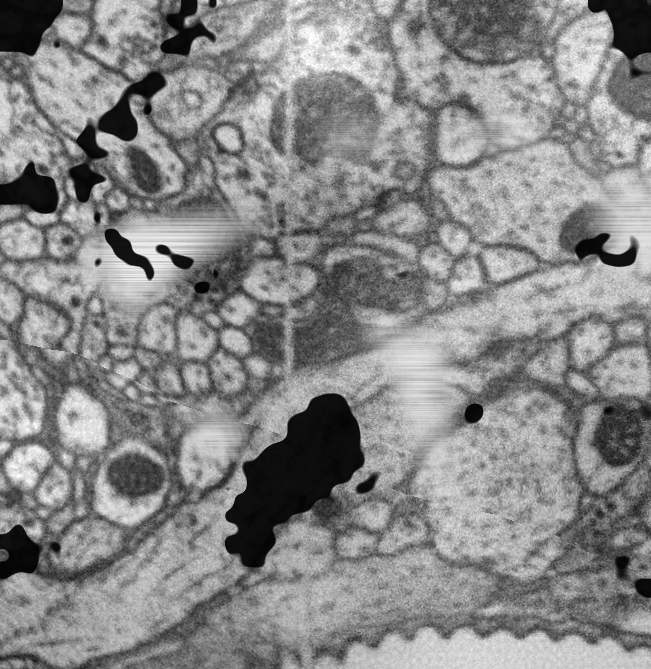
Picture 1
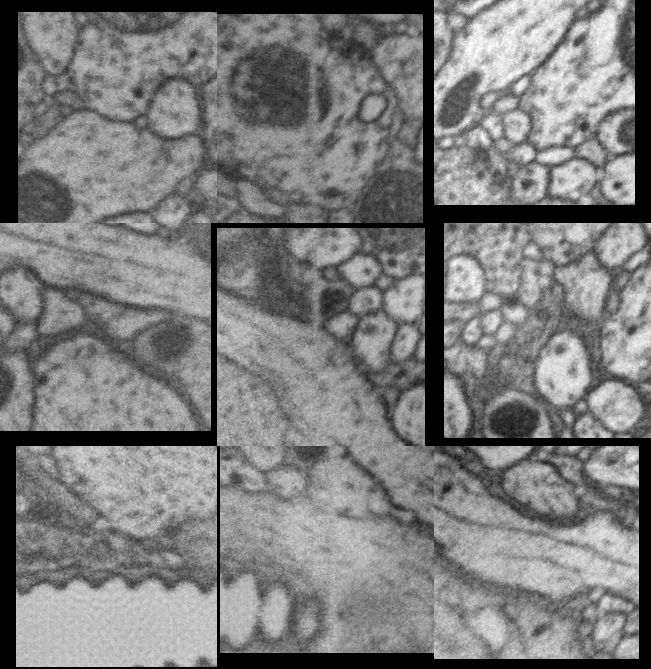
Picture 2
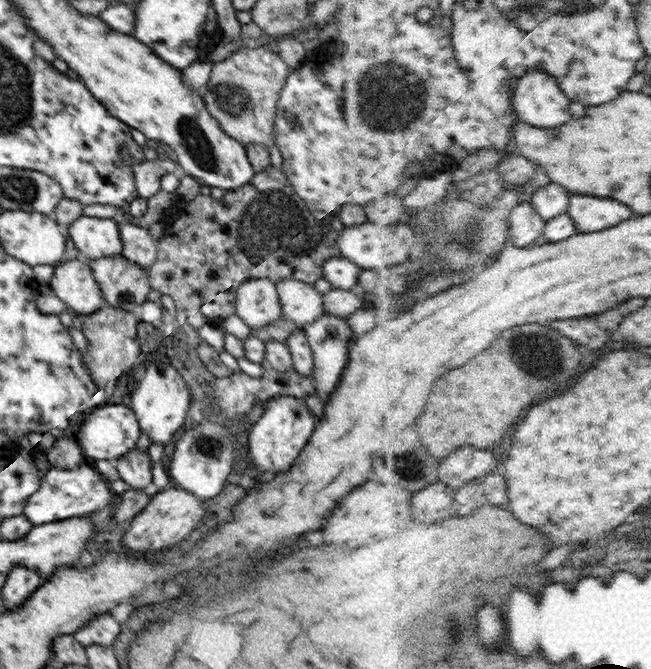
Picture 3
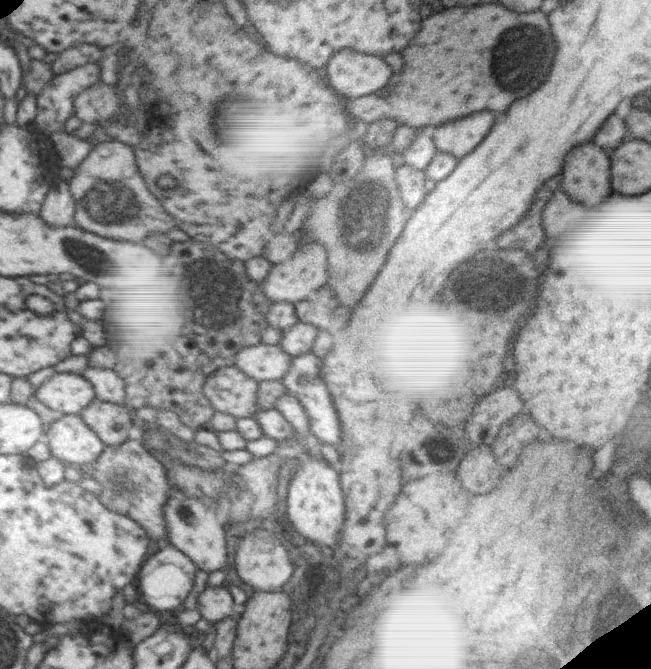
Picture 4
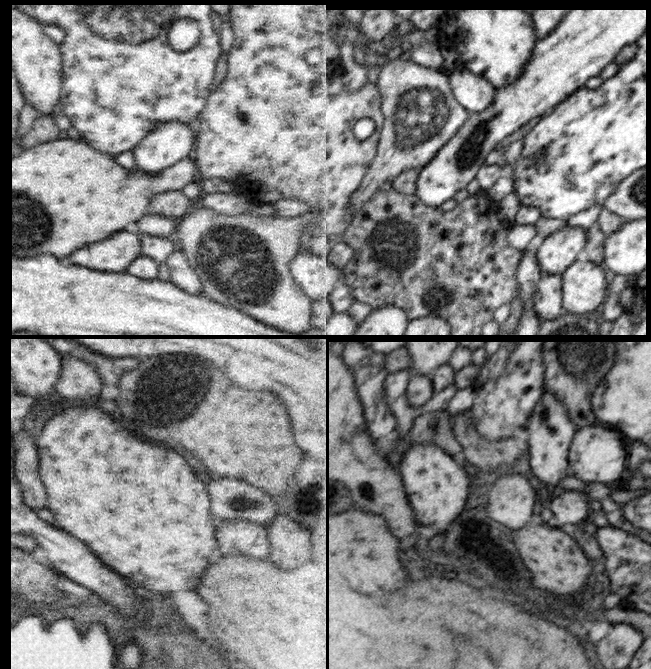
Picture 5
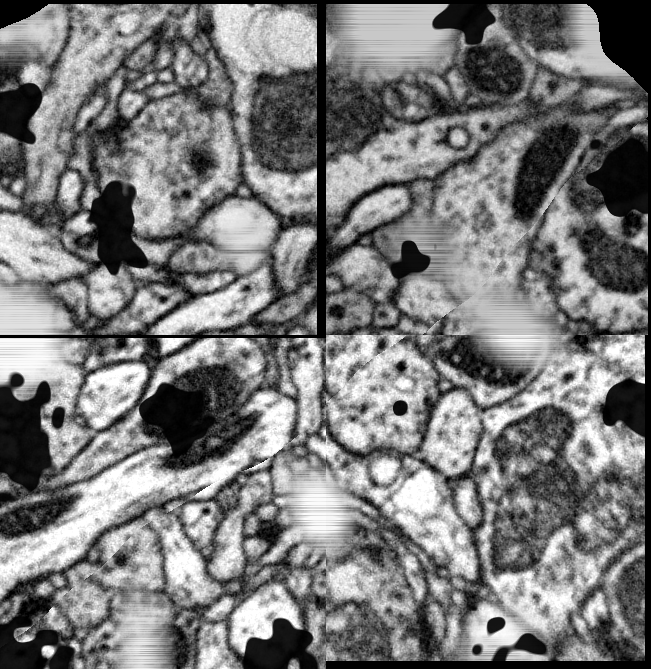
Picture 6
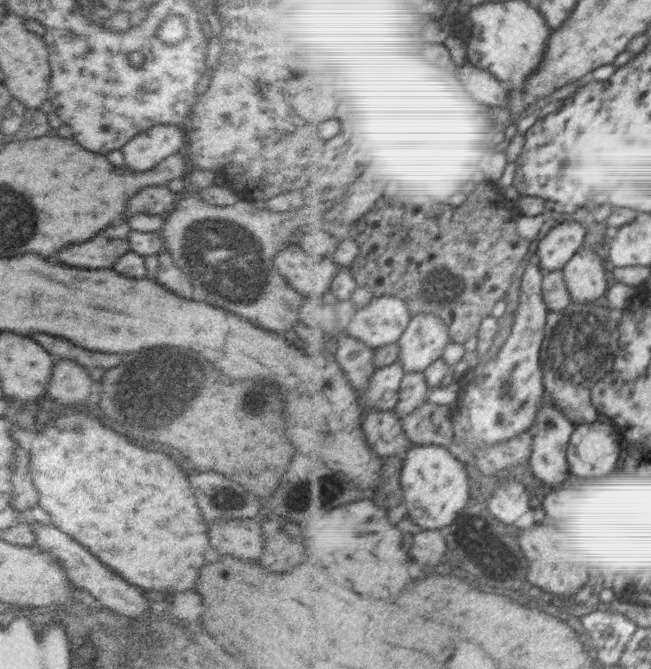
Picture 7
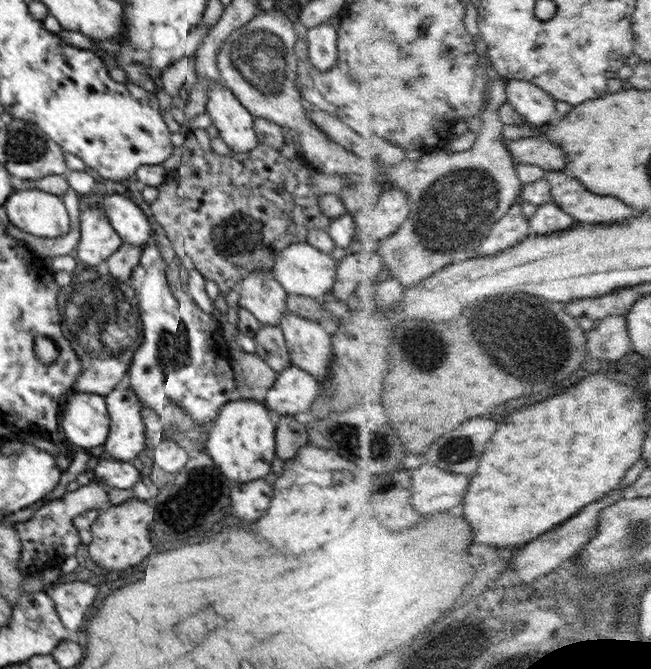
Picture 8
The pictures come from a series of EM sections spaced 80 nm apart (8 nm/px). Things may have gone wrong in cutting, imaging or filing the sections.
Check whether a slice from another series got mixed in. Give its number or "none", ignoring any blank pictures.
6

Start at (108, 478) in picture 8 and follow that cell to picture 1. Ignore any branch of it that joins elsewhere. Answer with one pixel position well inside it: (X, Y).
(55, 491)

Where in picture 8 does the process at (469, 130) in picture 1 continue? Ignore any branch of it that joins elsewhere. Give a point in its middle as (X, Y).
(539, 107)

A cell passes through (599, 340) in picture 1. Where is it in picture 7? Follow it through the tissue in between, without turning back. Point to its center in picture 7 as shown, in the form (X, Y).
(21, 369)

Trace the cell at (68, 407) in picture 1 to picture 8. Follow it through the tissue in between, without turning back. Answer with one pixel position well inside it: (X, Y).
(126, 441)

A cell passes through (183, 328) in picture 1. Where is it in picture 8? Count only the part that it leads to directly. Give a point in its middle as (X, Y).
(301, 269)

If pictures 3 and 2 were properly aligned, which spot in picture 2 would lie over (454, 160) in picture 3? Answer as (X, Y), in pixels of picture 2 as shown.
(237, 173)

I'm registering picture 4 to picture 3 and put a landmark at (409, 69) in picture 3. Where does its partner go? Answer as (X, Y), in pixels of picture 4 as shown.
(236, 83)

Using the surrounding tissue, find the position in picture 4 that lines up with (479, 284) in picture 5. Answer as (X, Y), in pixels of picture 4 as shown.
(160, 376)

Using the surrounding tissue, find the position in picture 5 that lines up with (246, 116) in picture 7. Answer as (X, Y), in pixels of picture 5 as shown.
(258, 121)

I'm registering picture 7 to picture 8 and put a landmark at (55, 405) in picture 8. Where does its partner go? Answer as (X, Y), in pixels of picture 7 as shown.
(623, 437)

